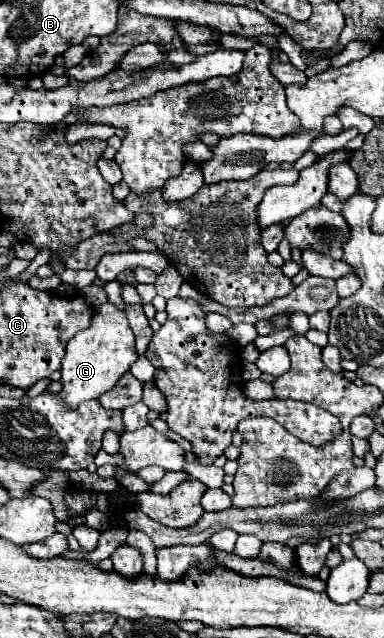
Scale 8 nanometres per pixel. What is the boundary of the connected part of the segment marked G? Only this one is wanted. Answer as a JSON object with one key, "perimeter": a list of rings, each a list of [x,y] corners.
{"perimeter":[[[110,301],[100,305],[94,311],[92,323],[88,329],[76,333],[66,343],[66,357],[62,361],[62,397],[68,407],[78,407],[78,403],[88,399],[98,399],[102,393],[110,391],[116,381],[132,367],[138,359],[134,347],[134,333],[126,319],[126,313],[120,311]]]}

